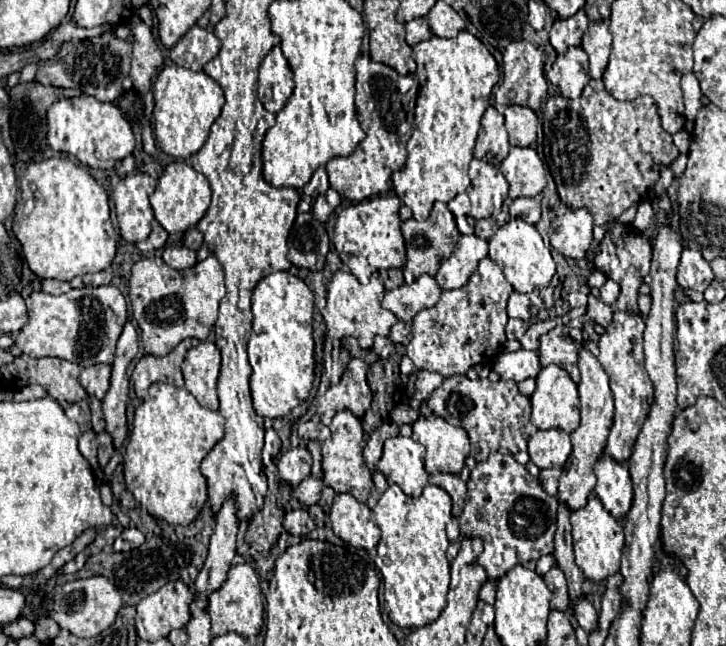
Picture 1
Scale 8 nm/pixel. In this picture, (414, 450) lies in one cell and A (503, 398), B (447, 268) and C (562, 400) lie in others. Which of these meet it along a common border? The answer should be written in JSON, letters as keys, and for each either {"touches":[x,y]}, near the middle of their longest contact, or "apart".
{"A":"apart","B":"apart","C":"apart"}

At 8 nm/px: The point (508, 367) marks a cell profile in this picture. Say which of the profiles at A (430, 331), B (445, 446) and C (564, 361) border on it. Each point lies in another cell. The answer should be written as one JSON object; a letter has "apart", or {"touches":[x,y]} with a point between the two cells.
{"A":{"touches":[495,355]},"B":"apart","C":{"touches":[538,358]}}

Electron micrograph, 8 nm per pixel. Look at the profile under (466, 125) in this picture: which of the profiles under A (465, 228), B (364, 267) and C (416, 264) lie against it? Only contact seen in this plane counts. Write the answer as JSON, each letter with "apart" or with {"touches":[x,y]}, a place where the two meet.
{"A":{"touches":[469,182]},"B":{"touches":[397,196]},"C":{"touches":[430,211]}}

